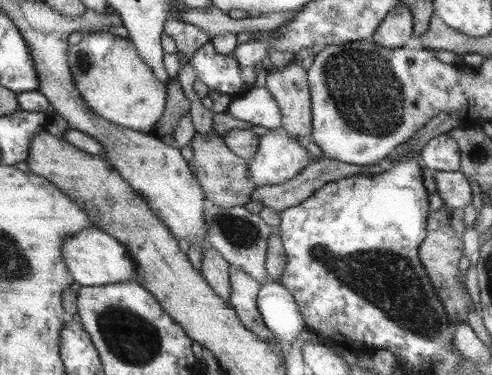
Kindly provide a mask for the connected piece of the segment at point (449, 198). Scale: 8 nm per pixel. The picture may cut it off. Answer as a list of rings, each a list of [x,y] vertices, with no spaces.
[[[438,171],[434,177],[437,191],[446,203],[445,206],[464,209],[473,202],[472,186],[462,172]]]

